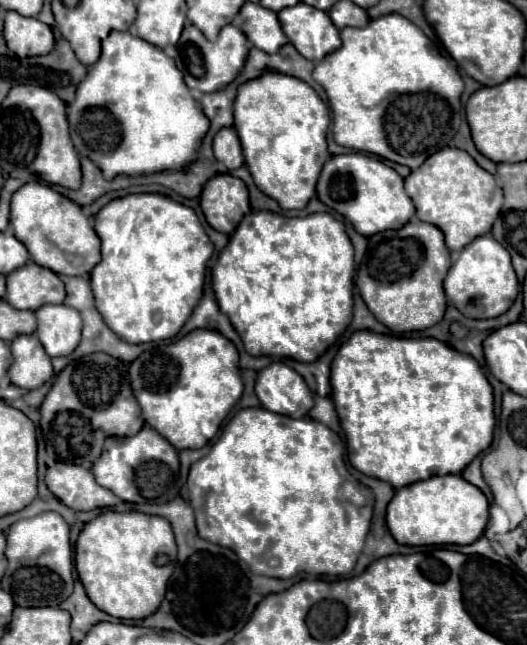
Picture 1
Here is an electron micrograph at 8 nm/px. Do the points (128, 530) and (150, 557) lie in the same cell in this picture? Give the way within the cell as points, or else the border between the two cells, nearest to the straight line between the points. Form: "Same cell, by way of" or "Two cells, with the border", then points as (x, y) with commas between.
Same cell, by way of (150, 550)

